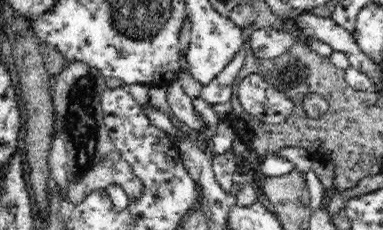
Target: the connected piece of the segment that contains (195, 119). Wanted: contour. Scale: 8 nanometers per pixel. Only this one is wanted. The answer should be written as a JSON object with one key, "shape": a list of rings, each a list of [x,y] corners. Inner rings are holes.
{"shape":[[[178,79],[172,81],[166,87],[166,97],[172,118],[177,123],[203,134],[204,122],[200,119],[200,114],[194,109],[192,98],[184,92],[183,87],[178,83]]]}

